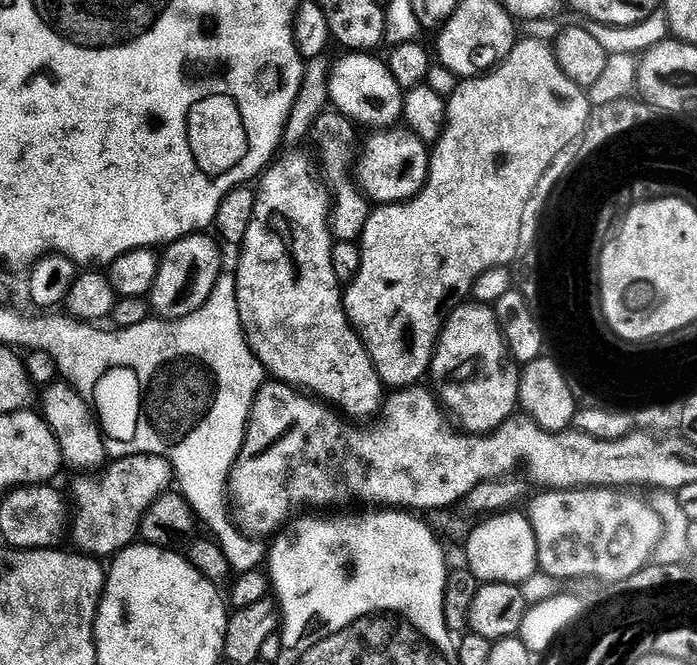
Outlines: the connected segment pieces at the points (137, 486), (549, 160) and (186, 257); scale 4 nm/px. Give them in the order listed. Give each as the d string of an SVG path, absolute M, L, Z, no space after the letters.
M121 456L108 464L102 475L101 480L76 488L74 532L76 528L81 553L93 558L112 558L137 539L146 510L173 487L174 473L172 465L161 456Z
M521 39L513 48L512 53L502 63L491 69L483 76L464 78L457 83L451 96L447 97L448 122L444 126L444 132L431 149L431 160L428 168L428 180L425 186L412 199L400 203L381 203L373 207L372 216L366 222L366 230L359 238L360 253L362 254L362 270L358 270L358 278L354 278L352 284L347 285L344 297L344 313L348 316L348 322L355 328L360 340L364 343L364 349L370 354L372 363L376 365L376 373L385 385L392 385L395 389L415 385L423 376L429 375L432 367L432 358L436 354L436 341L440 339L440 330L444 326L445 319L461 304L469 299L472 287L476 279L483 272L491 268L504 268L515 261L519 252L519 239L521 237L522 214L526 210L534 188L538 185L547 168L554 164L556 156L569 150L579 141L584 133L584 127L588 124L590 105L585 89L577 86L573 80L566 78L564 71L556 62L556 56L551 47L548 48L540 40Z
M208 234L183 236L163 249L164 254L159 257L157 278L150 291L152 310L159 319L181 320L183 316L194 314L210 298L218 278L222 275L222 268L220 268L221 245L211 235L209 236Z

